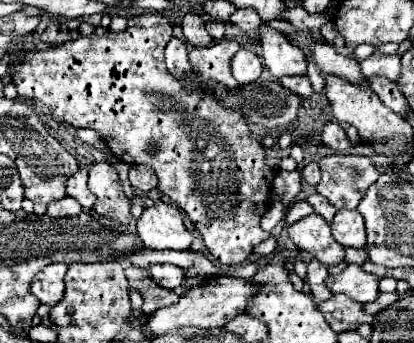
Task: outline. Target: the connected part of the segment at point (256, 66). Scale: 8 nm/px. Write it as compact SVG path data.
M242 48L242 50L232 58L232 74L234 74L234 78L236 78L240 84L252 84L252 82L256 82L256 80L260 78L262 70L264 70L264 68L262 68L260 58L258 58L254 52L246 50L246 48Z

